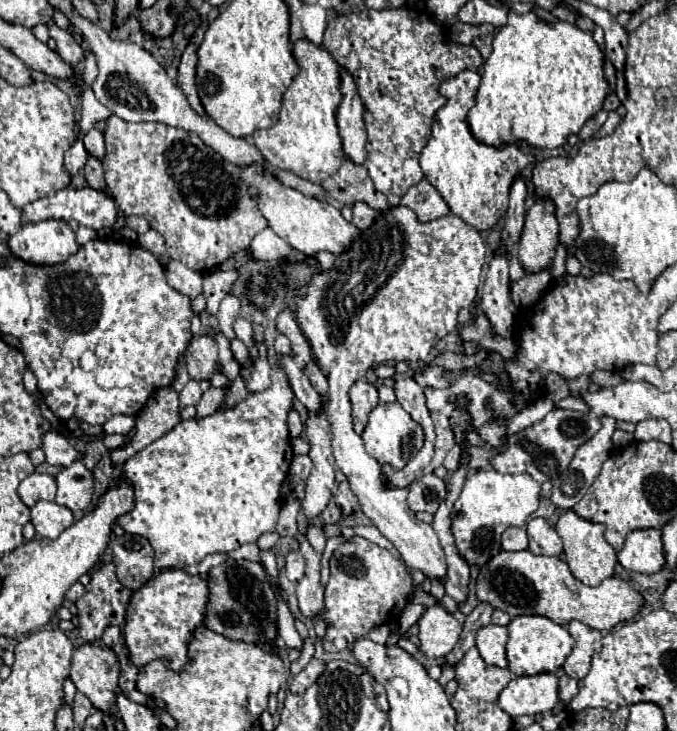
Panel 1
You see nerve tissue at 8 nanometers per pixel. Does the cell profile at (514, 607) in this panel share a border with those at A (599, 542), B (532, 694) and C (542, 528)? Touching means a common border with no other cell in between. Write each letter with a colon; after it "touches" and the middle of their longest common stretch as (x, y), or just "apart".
A: touches (582, 581)
B: apart
C: touches (542, 554)

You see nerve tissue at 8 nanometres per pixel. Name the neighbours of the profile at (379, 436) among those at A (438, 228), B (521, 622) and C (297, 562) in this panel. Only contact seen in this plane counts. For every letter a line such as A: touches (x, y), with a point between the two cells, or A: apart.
A: touches (368, 453)
B: apart
C: apart

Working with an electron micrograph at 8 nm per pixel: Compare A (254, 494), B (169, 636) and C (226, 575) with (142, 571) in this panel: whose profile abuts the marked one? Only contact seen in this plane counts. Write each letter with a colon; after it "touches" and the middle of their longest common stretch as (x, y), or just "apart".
A: touches (150, 545)
B: touches (145, 583)
C: apart

